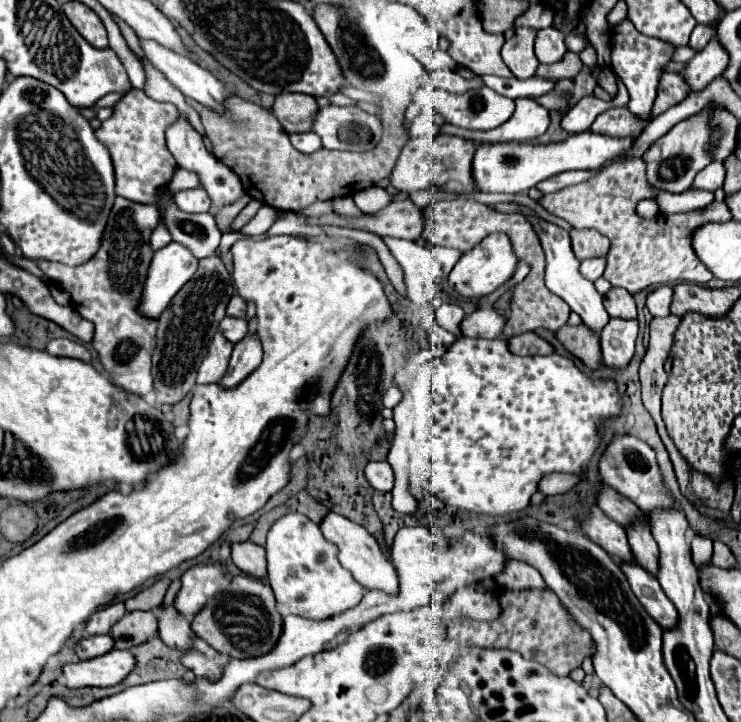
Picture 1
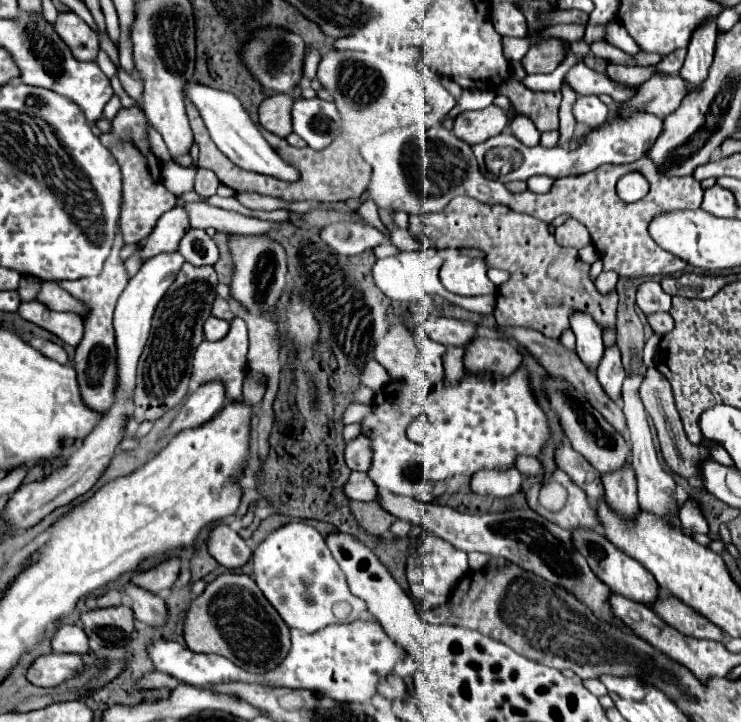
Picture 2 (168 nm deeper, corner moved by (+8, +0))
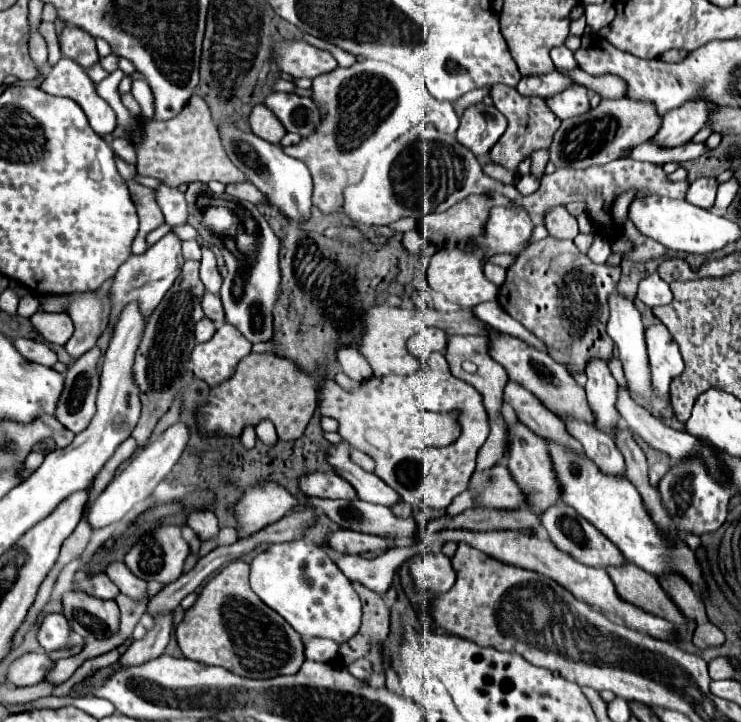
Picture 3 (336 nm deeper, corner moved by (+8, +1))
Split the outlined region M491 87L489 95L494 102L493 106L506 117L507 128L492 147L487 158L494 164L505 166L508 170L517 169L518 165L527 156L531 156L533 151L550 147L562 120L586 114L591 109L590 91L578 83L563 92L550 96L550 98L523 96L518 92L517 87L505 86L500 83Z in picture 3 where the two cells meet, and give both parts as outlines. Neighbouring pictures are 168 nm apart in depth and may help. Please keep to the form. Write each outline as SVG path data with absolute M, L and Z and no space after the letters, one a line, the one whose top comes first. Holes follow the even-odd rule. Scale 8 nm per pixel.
M500 83L491 87L489 95L494 102L493 106L506 117L507 128L495 146L492 147L487 158L494 164L505 166L508 170L514 170L527 156L531 156L533 151L550 147L553 136L559 130L562 120L557 118L556 114L548 107L545 98L523 96L518 92L517 87L505 86Z
M577 83L563 92L545 98L545 102L557 118L565 120L588 113L591 109L589 96L590 91Z

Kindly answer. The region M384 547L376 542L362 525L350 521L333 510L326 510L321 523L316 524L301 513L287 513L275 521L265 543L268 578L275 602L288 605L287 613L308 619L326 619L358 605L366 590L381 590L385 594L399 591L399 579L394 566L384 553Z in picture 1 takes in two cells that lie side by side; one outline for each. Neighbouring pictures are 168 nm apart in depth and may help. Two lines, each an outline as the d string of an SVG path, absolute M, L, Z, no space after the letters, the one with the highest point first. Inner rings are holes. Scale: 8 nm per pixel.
M326 510L319 526L326 541L337 547L337 558L340 564L353 575L357 583L362 584L366 590L381 590L385 591L385 594L396 594L399 591L398 576L383 551L383 545L378 544L362 525L350 521L343 515L336 514L333 510Z
M287 513L275 521L268 532L265 543L268 578L266 582L272 588L275 602L288 605L287 613L300 615L308 619L326 619L347 611L358 605L365 595L366 589L353 579L348 570L337 558L337 547L326 541L319 524L312 522L301 513Z

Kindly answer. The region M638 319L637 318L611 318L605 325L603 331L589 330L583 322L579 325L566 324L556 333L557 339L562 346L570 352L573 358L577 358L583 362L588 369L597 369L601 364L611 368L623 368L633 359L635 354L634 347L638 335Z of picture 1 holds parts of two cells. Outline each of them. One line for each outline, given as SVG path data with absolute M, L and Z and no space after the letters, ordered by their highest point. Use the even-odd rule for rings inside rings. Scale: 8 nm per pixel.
M611 318L599 332L601 359L611 368L623 368L633 359L638 335L637 318Z
M583 322L579 325L566 324L556 333L562 346L570 352L573 358L583 362L588 369L597 369L603 364L599 332L589 330Z

